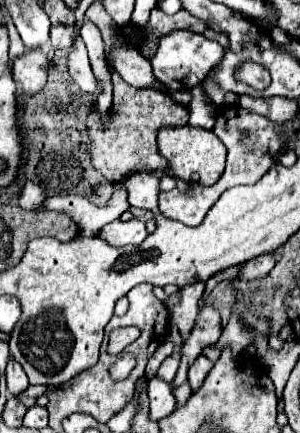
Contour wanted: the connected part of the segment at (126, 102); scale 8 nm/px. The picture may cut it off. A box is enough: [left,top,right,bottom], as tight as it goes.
[88,72,188,182]

